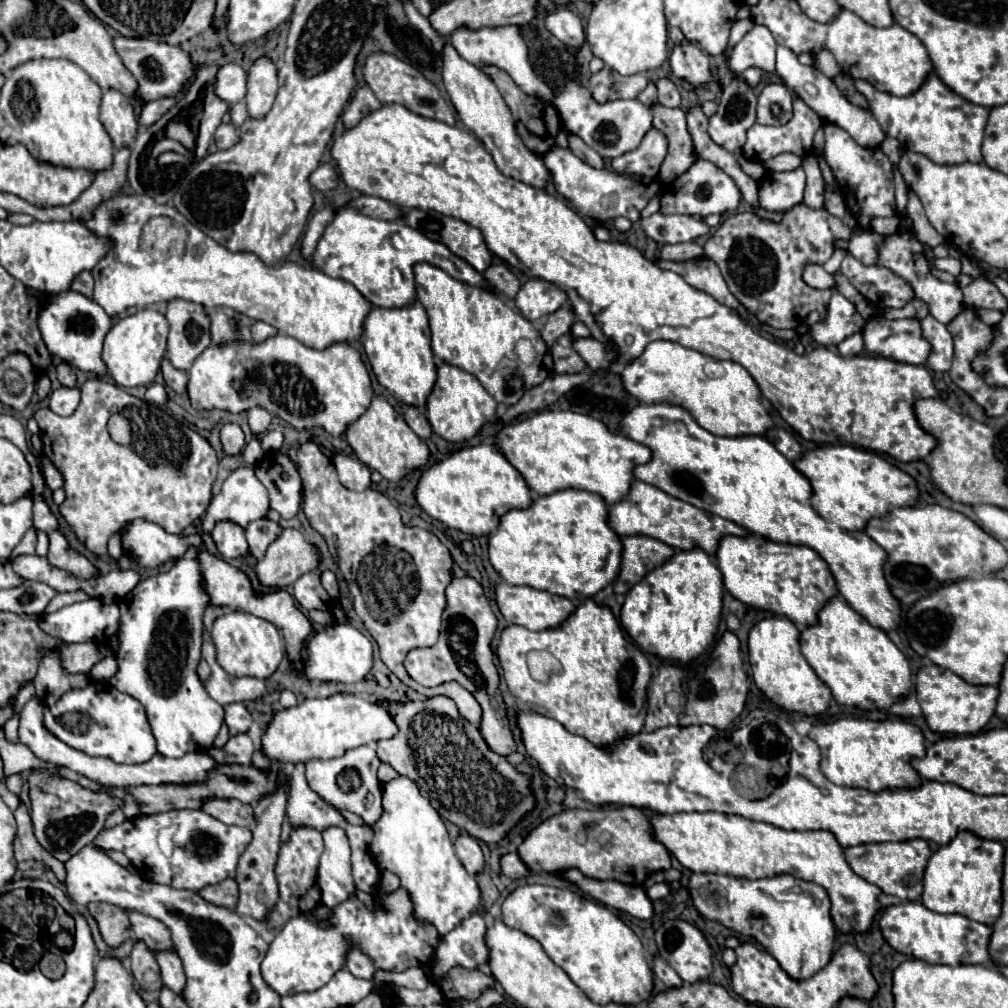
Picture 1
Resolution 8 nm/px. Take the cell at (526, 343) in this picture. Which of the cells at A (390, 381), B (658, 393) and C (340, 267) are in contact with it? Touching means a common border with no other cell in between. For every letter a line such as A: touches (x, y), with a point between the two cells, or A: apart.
A: touches (428, 327)
B: apart
C: touches (446, 273)

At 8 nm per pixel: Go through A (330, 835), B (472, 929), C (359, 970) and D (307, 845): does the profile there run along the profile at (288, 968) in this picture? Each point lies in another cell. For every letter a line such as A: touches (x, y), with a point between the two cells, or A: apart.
A: touches (341, 901)
B: touches (434, 954)
C: touches (362, 953)
D: touches (296, 915)

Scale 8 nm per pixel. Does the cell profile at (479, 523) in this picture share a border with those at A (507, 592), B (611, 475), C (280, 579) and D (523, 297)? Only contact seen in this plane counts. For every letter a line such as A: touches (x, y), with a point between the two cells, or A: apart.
A: apart
B: touches (515, 468)
C: apart
D: apart

